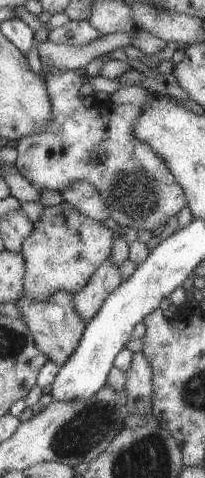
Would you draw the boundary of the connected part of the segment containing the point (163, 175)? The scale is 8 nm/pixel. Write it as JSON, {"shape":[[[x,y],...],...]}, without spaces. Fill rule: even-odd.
{"shape":[[[45,68],[46,86],[52,105],[54,120],[49,128],[40,134],[30,134],[17,141],[16,168],[19,173],[28,179],[41,191],[51,189],[61,191],[75,180],[85,180],[97,188],[109,206],[109,215],[121,227],[133,228],[139,231],[158,233],[165,227],[168,219],[176,216],[188,201],[181,185],[177,183],[173,172],[164,164],[154,149],[144,141],[138,140],[132,134],[135,120],[142,112],[141,106],[132,104],[115,104],[108,102],[94,102],[92,106],[85,107],[80,98],[79,89],[85,83],[82,70],[57,71]]]}

